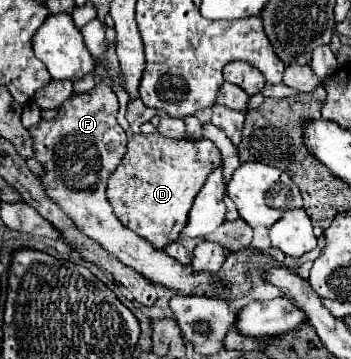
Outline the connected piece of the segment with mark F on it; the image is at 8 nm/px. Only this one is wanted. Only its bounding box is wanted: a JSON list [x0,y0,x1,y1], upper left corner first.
[36,84,216,296]

